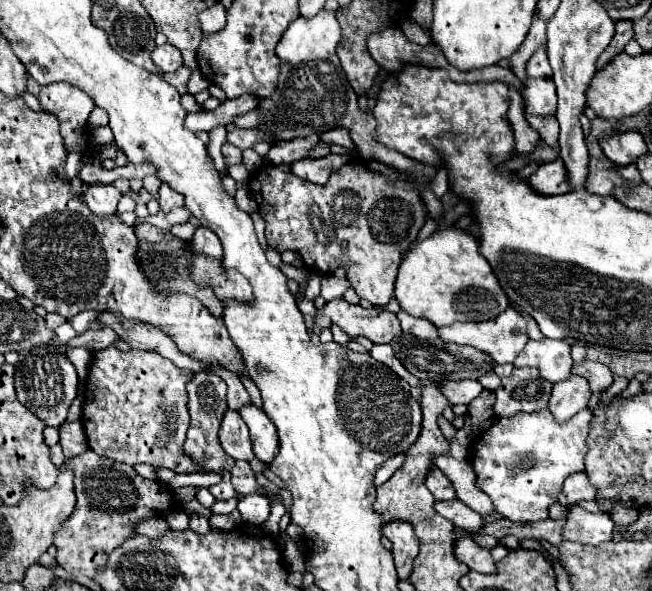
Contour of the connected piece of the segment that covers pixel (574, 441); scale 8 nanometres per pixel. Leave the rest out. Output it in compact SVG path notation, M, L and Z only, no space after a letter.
M536 410L536 412L518 412L514 418L496 418L494 424L484 430L482 434L474 436L472 440L472 468L476 472L476 486L490 494L494 508L512 522L536 522L548 518L548 506L558 500L562 482L566 476L574 472L584 472L584 458L586 458L586 438L590 428L592 412L580 410L570 422L564 422L558 426L554 418L550 418L548 410Z

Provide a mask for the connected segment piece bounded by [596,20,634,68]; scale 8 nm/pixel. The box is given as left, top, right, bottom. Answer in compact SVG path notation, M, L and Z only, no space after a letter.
M630 20L616 22L616 34L614 34L612 42L608 44L608 48L600 54L600 58L598 58L596 66L598 66L598 68L602 68L602 66L606 66L606 64L610 62L610 58L612 58L612 56L620 54L620 52L624 50L624 46L632 40L632 34L634 34L634 30L632 30L632 22L630 22Z

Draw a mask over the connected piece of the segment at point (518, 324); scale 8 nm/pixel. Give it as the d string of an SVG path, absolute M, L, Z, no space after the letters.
M506 308L498 318L494 320L486 320L486 322L466 322L466 324L454 324L454 326L446 326L440 328L440 338L446 342L456 342L456 344L468 344L474 346L486 354L492 356L492 360L496 364L506 364L506 362L514 362L516 356L522 352L524 344L528 342L528 334L526 334L526 320L524 316L516 310L516 308Z

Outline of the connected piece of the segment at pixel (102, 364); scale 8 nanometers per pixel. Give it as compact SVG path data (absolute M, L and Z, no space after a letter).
M106 348L92 354L88 380L86 380L86 398L82 404L82 422L88 438L90 450L100 456L106 456L116 462L126 462L130 466L148 462L150 466L170 468L178 474L192 472L194 462L182 454L182 446L188 430L188 392L186 384L192 380L190 370L174 366L170 360L162 358L158 352L128 350L120 352L118 348Z

